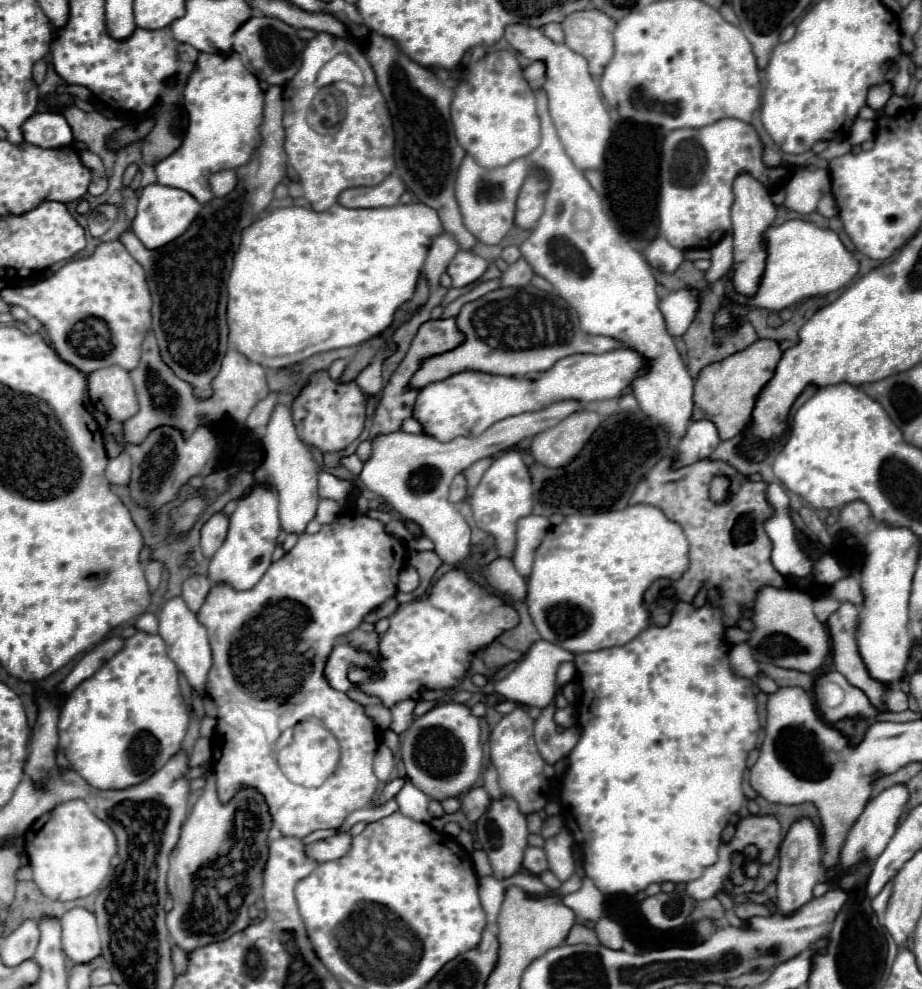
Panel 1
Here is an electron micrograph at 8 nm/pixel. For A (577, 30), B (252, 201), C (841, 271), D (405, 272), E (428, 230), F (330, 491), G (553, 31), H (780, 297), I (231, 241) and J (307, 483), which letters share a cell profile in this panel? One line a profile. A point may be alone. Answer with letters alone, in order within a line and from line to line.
A
B I
C H
D E
F
G
J

